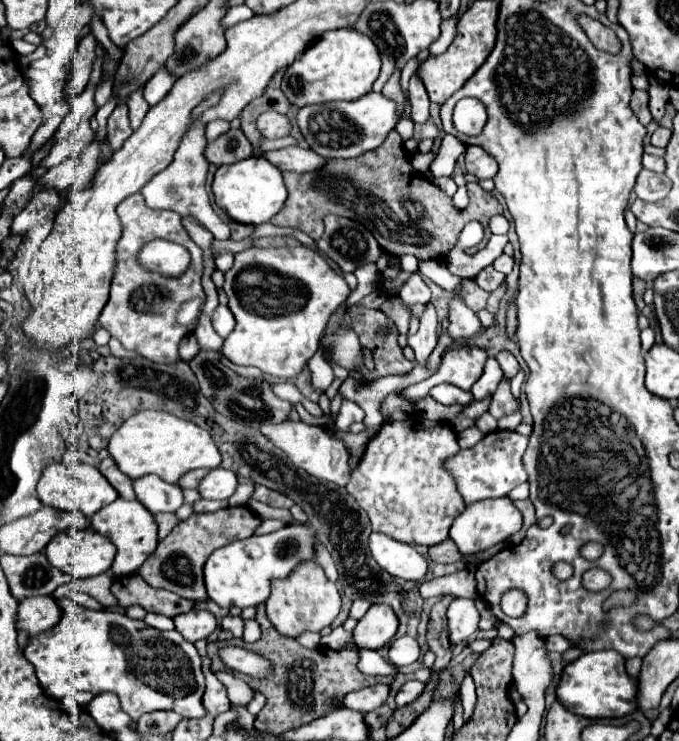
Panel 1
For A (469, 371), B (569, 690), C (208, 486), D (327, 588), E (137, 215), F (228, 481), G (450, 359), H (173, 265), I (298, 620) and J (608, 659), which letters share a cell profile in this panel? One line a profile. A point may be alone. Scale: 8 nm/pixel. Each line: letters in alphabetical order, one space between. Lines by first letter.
A G
B J
C F
D I
E
H

